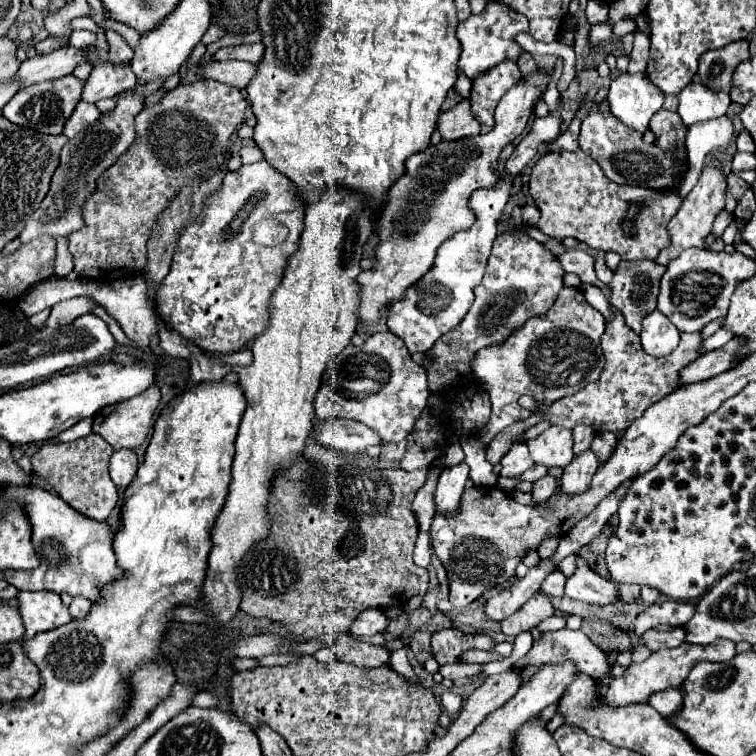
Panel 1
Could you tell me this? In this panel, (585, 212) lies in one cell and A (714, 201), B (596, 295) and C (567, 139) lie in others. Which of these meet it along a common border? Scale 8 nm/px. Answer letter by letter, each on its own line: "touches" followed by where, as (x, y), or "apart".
A: touches (667, 231)
B: apart
C: touches (565, 150)

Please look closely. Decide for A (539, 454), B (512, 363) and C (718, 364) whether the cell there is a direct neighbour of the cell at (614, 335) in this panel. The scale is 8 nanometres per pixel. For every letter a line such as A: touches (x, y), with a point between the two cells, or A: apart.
A: touches (561, 425)
B: touches (570, 394)
C: touches (683, 367)

